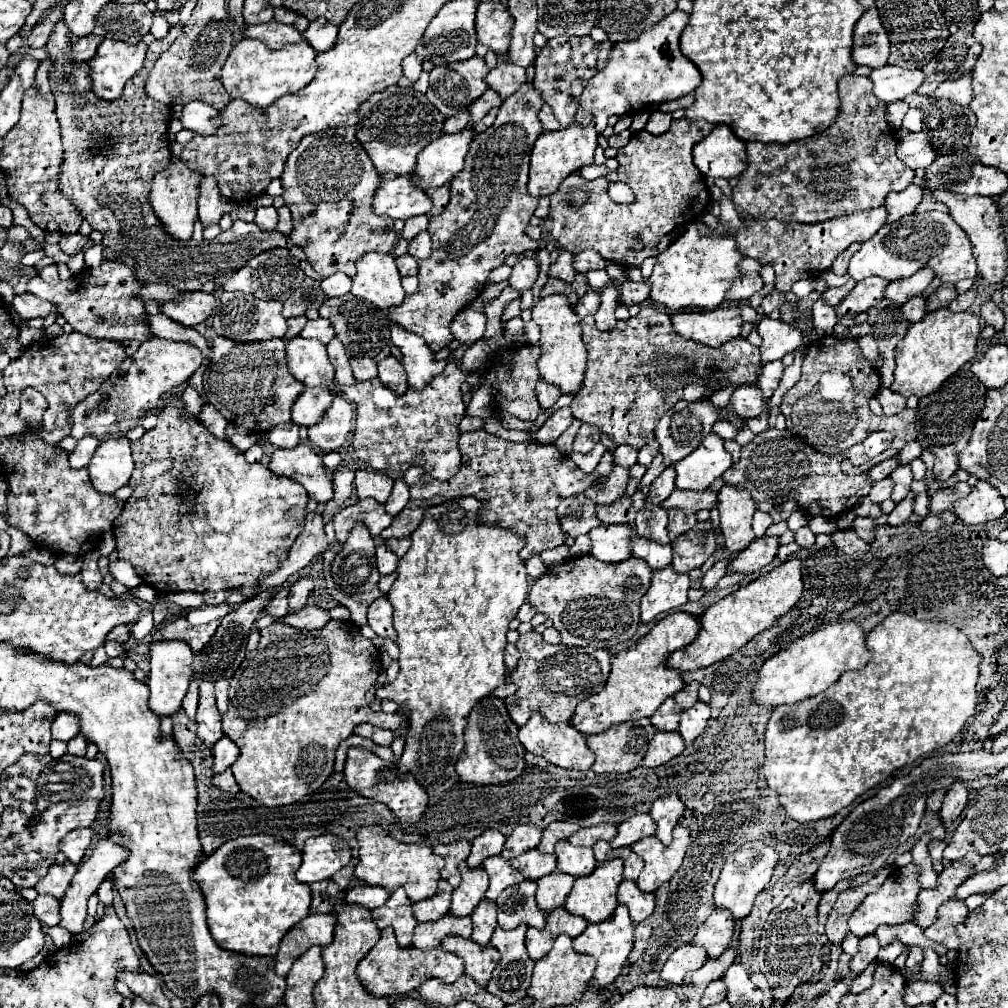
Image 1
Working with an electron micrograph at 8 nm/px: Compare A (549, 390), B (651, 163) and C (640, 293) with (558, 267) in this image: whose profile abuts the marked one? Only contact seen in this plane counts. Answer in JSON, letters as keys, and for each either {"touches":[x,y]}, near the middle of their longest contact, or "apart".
{"A":"apart","B":{"touches":[567,250]},"C":"apart"}

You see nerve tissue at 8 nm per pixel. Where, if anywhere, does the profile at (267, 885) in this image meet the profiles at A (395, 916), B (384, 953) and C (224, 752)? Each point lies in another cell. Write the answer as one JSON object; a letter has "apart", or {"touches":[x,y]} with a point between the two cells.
{"A":"apart","B":"apart","C":"apart"}

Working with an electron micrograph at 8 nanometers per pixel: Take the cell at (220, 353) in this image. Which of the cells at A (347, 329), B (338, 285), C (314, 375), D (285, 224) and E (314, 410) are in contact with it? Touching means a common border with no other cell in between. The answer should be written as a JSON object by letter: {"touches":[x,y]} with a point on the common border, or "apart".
{"A":"apart","B":"apart","C":{"touches":[289,369]},"D":"apart","E":{"touches":[293,403]}}

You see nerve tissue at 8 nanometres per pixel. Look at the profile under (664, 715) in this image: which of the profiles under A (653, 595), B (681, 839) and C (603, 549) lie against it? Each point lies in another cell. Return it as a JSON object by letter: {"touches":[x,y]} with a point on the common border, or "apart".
{"A":"apart","B":"apart","C":"apart"}

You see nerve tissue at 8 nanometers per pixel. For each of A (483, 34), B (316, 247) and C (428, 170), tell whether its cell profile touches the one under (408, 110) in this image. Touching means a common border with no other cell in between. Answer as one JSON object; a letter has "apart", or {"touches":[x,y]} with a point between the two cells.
{"A":"apart","B":{"touches":[366,152]},"C":{"touches":[421,150]}}

